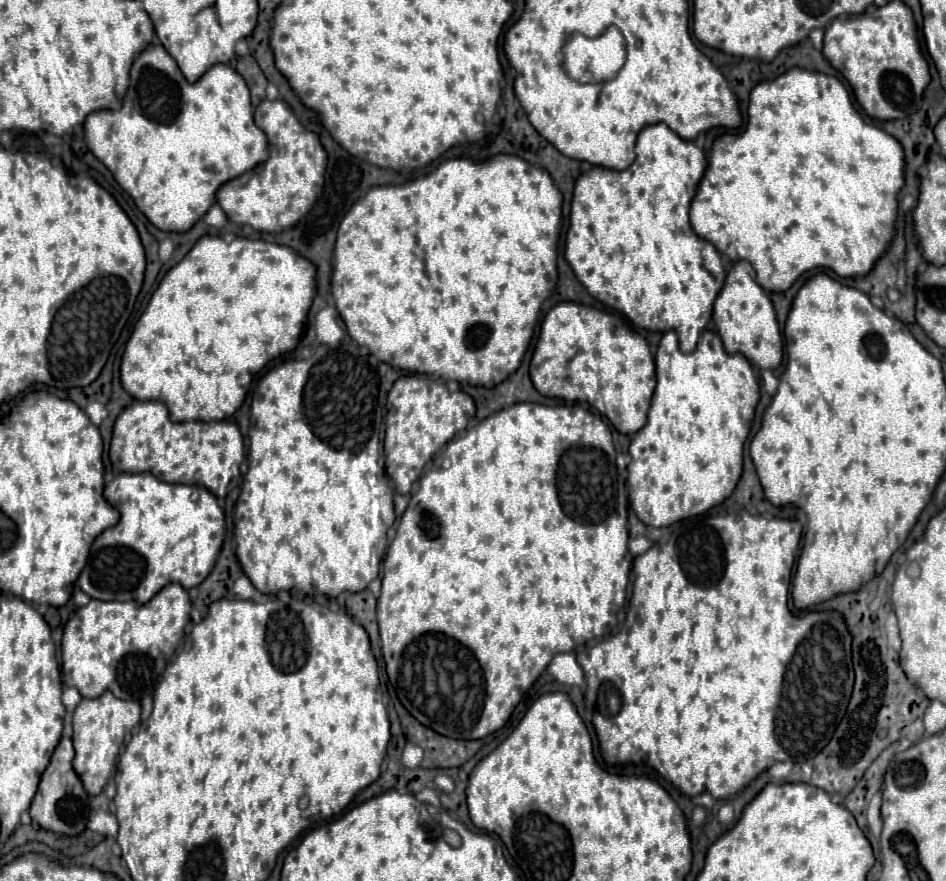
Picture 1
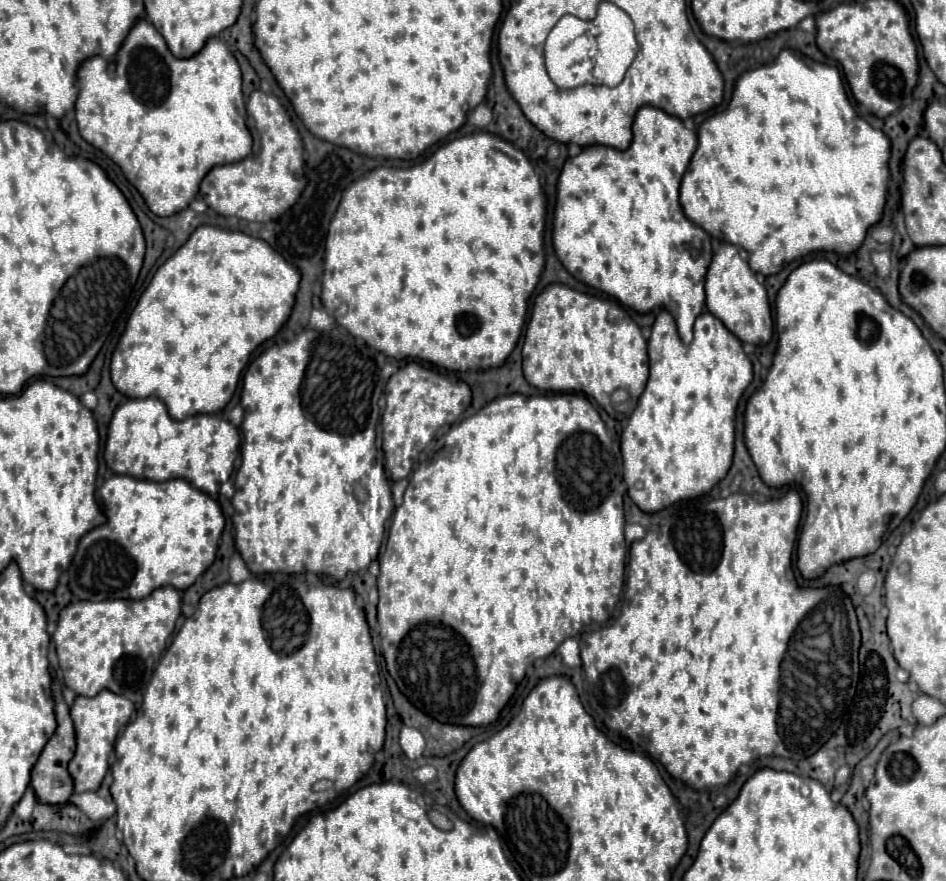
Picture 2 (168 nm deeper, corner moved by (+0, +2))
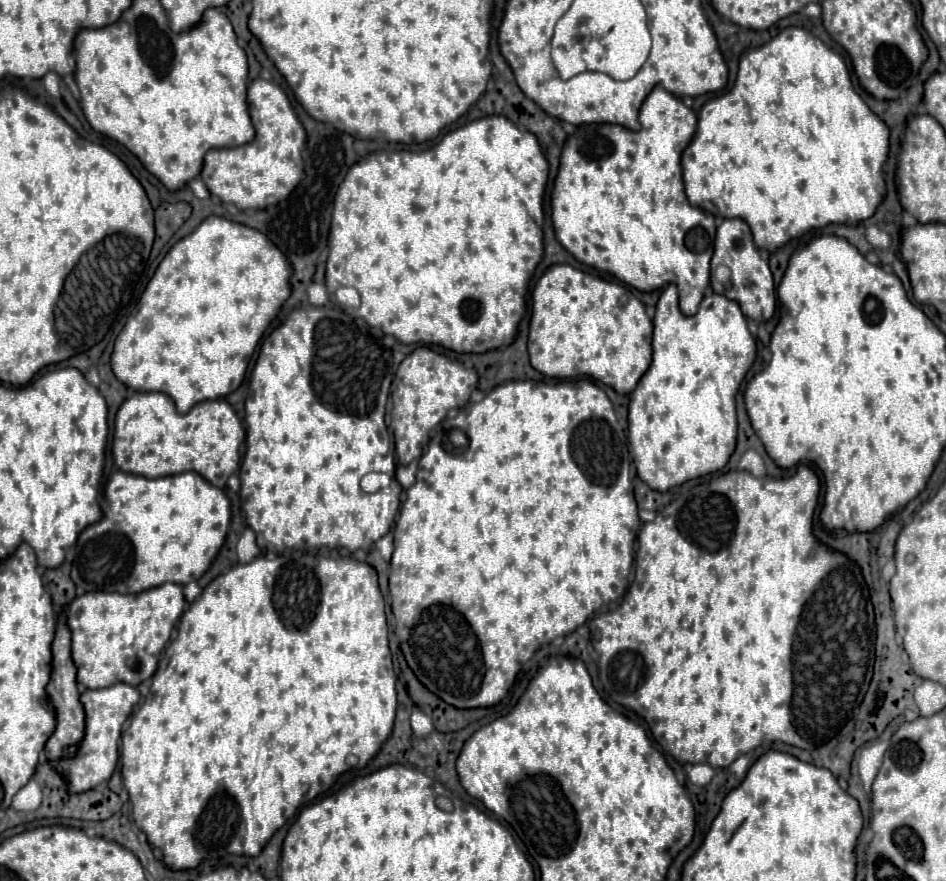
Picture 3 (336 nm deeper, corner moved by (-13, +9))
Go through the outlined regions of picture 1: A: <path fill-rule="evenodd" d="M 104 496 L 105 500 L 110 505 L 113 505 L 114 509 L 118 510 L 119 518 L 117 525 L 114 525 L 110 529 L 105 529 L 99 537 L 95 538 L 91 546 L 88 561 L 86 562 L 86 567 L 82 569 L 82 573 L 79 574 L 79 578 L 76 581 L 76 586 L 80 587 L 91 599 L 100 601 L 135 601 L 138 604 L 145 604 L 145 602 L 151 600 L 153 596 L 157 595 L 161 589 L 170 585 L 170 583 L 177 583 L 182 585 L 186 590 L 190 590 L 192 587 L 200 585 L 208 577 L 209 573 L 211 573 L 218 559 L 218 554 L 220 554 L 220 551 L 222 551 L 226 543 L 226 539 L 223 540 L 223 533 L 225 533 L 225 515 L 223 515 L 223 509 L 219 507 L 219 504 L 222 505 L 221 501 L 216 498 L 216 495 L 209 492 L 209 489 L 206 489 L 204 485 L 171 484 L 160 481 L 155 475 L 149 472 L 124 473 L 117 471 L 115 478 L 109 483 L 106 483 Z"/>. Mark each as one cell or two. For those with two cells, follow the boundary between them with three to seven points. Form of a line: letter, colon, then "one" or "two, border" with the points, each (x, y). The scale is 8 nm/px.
A: one

